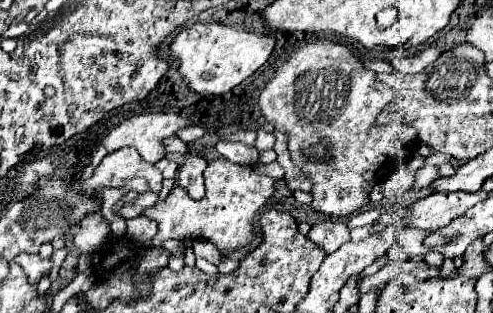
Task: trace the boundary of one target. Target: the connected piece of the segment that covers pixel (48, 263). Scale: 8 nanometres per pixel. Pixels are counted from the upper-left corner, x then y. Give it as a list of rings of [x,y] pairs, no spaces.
[[[20,253],[16,257],[16,263],[24,269],[30,285],[38,285],[42,277],[48,277],[52,271],[52,259],[42,259],[38,253],[30,255],[30,253]]]

